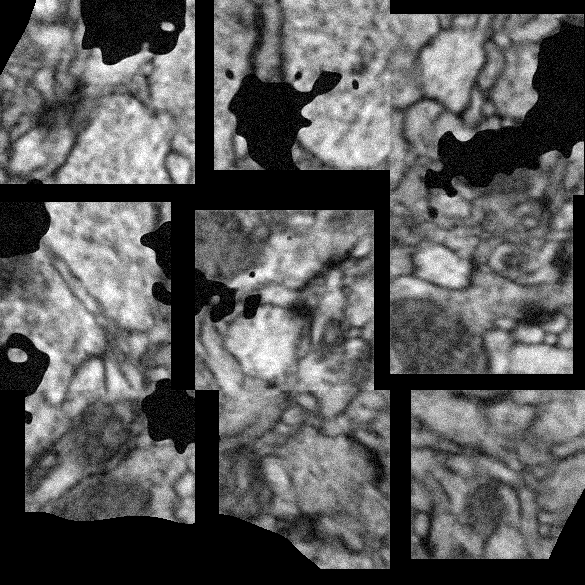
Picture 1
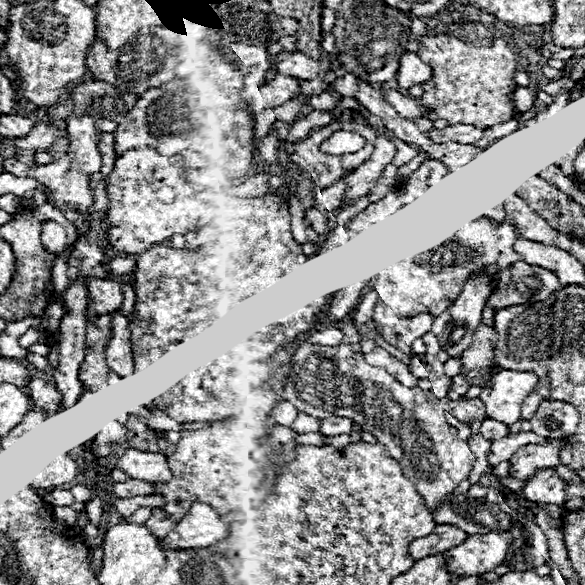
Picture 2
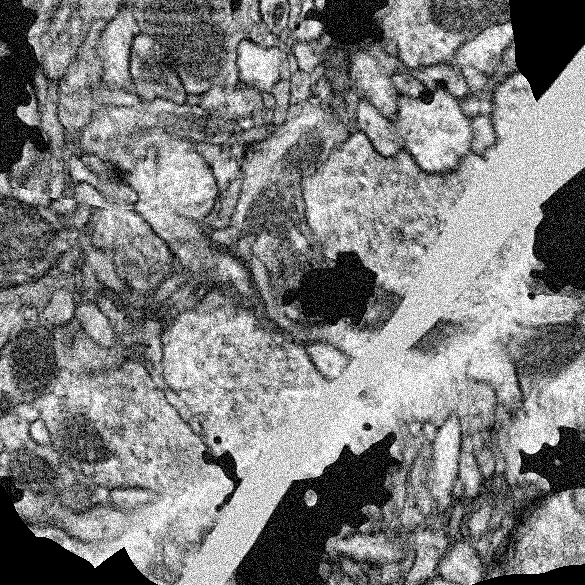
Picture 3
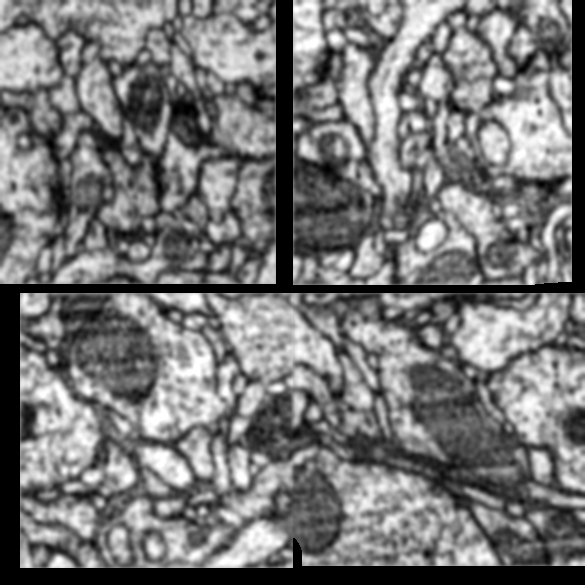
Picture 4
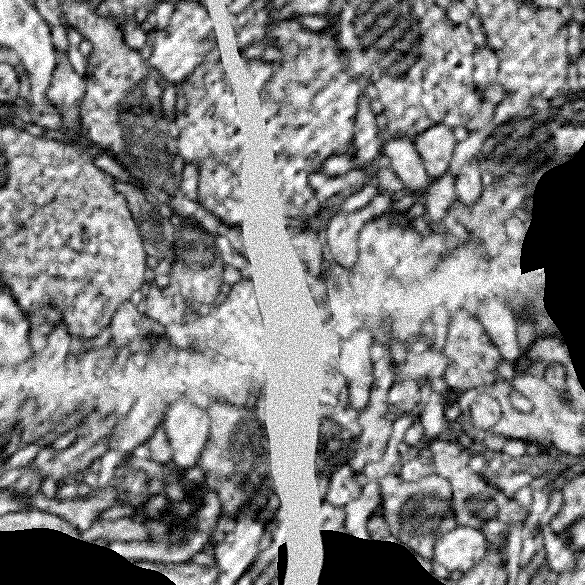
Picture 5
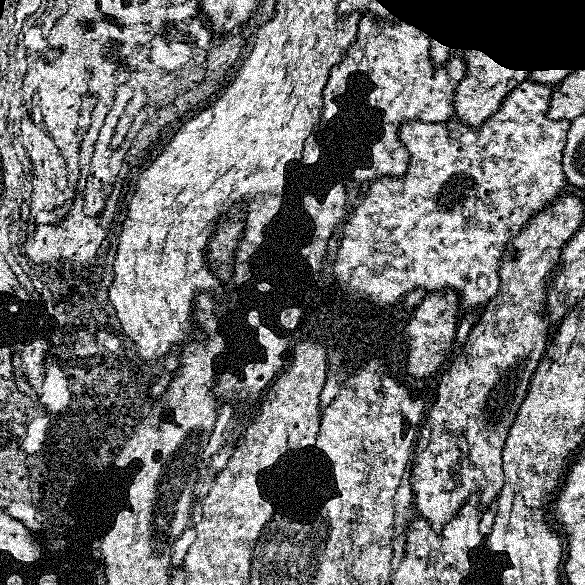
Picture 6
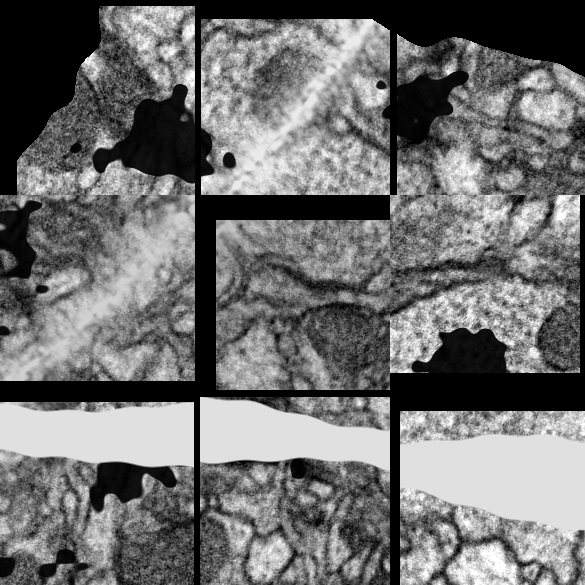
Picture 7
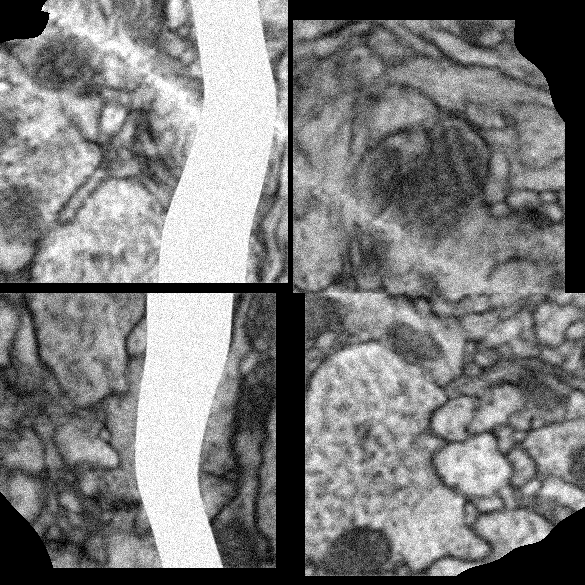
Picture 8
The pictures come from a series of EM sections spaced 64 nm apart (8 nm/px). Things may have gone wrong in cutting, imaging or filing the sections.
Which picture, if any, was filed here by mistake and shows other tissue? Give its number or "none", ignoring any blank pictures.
6

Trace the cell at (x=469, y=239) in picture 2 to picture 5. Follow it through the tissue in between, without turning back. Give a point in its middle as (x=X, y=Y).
(x=238, y=333)

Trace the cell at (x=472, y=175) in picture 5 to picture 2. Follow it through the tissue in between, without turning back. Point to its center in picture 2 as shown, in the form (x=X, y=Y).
(x=300, y=66)

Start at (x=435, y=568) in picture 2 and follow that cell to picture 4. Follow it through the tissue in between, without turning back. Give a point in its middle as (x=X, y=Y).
(x=25, y=58)

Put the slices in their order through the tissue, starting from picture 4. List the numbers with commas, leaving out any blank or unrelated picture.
4, 5, 7, 1, 8, 3, 2

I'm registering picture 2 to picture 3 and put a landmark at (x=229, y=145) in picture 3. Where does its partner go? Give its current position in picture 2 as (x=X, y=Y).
(x=429, y=342)

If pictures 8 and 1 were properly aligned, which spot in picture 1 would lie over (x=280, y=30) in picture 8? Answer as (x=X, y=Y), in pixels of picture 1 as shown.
(x=305, y=427)

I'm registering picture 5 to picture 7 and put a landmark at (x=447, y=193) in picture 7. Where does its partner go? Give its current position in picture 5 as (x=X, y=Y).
(x=170, y=77)

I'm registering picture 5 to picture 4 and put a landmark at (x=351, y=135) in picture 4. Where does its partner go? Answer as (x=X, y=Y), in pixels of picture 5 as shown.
(x=348, y=382)

